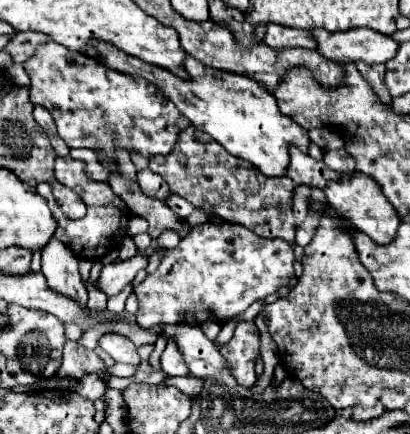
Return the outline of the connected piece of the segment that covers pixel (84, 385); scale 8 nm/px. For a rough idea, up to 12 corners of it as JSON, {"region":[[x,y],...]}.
{"region":[[84,375],[78,393],[88,399],[104,397],[104,381],[98,375]]}

